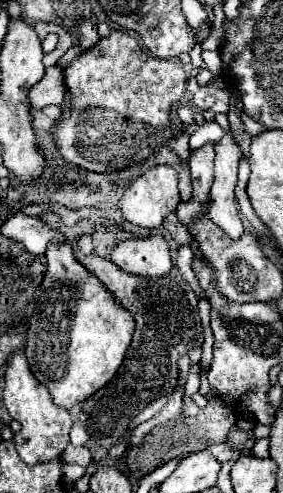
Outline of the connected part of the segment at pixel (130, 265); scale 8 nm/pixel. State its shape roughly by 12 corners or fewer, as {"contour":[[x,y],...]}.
{"contour":[[163,235],[119,241],[111,261],[127,273],[165,275],[173,265]]}

